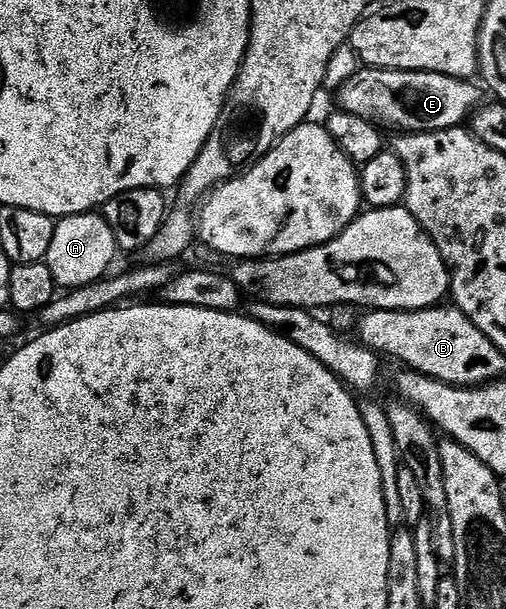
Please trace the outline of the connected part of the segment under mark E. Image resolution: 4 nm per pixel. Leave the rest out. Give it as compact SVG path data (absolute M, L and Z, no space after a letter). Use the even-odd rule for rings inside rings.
M361 68L356 71L344 85L336 91L337 109L348 112L352 116L360 116L364 120L373 122L379 127L395 126L395 131L412 134L427 134L437 130L452 130L463 125L462 122L471 117L479 106L483 105L484 98L478 91L479 83L469 78L444 76L440 72L427 70L372 70Z

